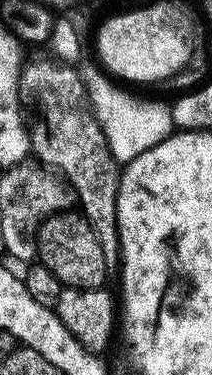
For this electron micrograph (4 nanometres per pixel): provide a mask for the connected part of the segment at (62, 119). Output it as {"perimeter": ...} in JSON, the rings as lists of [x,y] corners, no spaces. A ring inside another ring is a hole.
{"perimeter":[[[53,59],[49,61],[43,62],[42,65],[33,65],[30,69],[28,66],[23,73],[24,88],[28,92],[30,89],[34,99],[41,104],[41,110],[37,113],[37,126],[32,126],[31,129],[31,149],[46,166],[65,171],[64,180],[77,192],[77,197],[81,200],[80,212],[85,214],[85,218],[99,235],[103,255],[113,263],[119,257],[117,243],[119,163],[113,158],[113,152],[109,149],[101,124],[97,122],[87,104],[82,74],[76,73],[72,64],[58,63]]]}

